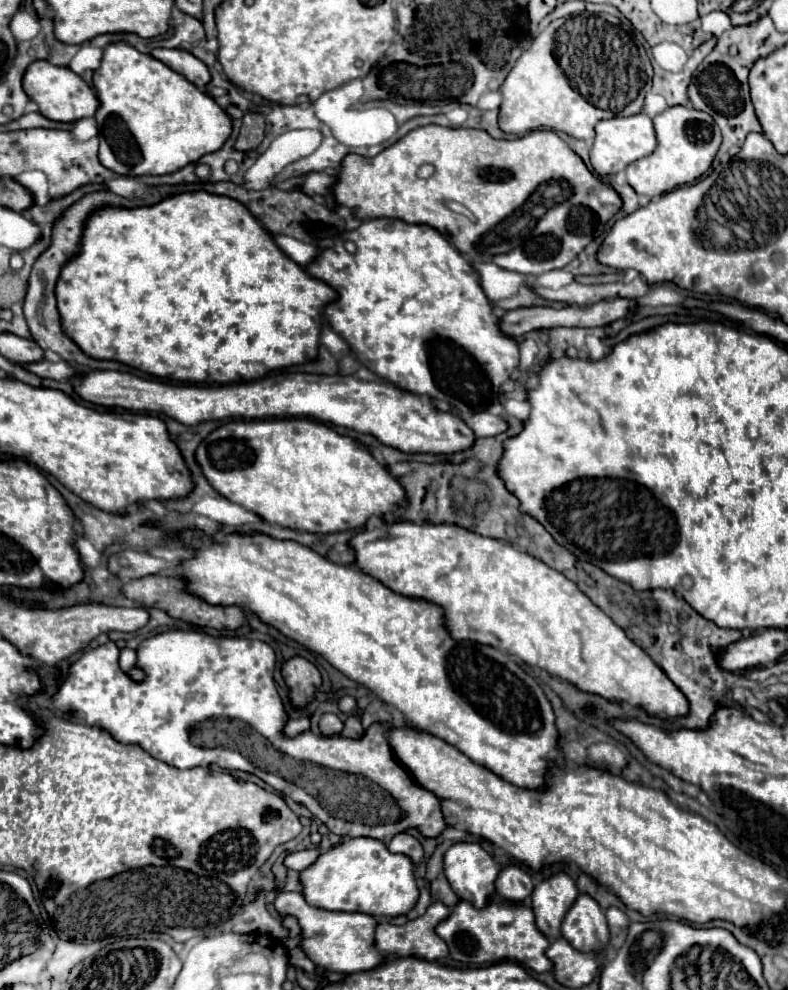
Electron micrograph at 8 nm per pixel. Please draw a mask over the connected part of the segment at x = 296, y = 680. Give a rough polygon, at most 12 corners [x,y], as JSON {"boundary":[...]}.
{"boundary":[[303,657],[285,661],[281,675],[295,707],[311,701],[319,669]]}

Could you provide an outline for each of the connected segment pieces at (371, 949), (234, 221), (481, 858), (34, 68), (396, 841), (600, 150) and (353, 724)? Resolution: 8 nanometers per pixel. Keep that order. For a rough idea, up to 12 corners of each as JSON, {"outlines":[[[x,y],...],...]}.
{"outlines":[[[279,893],[295,915],[303,951],[323,969],[359,973],[387,955],[375,949],[379,919],[313,907]],[[231,197],[95,209],[93,359],[197,383],[317,357],[335,291]],[[453,843],[443,873],[475,907],[493,897],[499,867],[479,843]],[[33,61],[23,91],[61,123],[93,117],[99,99],[69,67]],[[397,833],[387,849],[419,863],[423,847],[409,833]],[[645,113],[599,121],[591,165],[625,169],[657,145]],[[349,715],[341,735],[359,739],[365,729],[357,717]]]}

